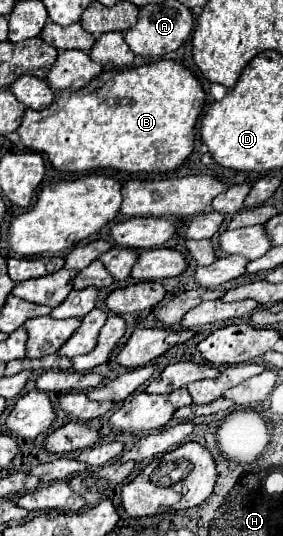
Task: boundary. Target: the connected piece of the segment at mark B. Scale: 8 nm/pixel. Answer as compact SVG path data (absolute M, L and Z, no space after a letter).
M154 61L142 67L108 69L96 75L86 87L54 93L54 101L44 111L26 109L18 135L24 147L46 153L52 167L64 173L82 173L96 169L116 169L126 173L166 173L182 165L194 147L194 123L204 107L200 81L186 67L172 61Z

